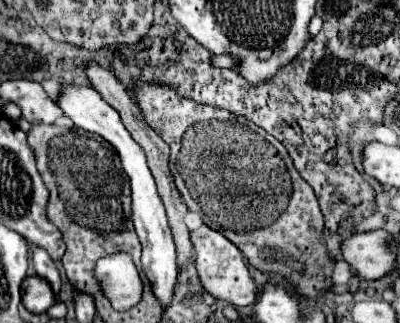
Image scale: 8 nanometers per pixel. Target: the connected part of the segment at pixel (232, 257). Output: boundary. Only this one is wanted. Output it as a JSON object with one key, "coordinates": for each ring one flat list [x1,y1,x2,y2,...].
{"coordinates":[[202,224,192,232,192,242,195,247,195,265,202,288,216,300,224,300,234,306,252,306,258,294,258,286,248,272,248,264,242,252,230,240,226,240,226,236,222,236,220,232,212,230,206,224]]}

